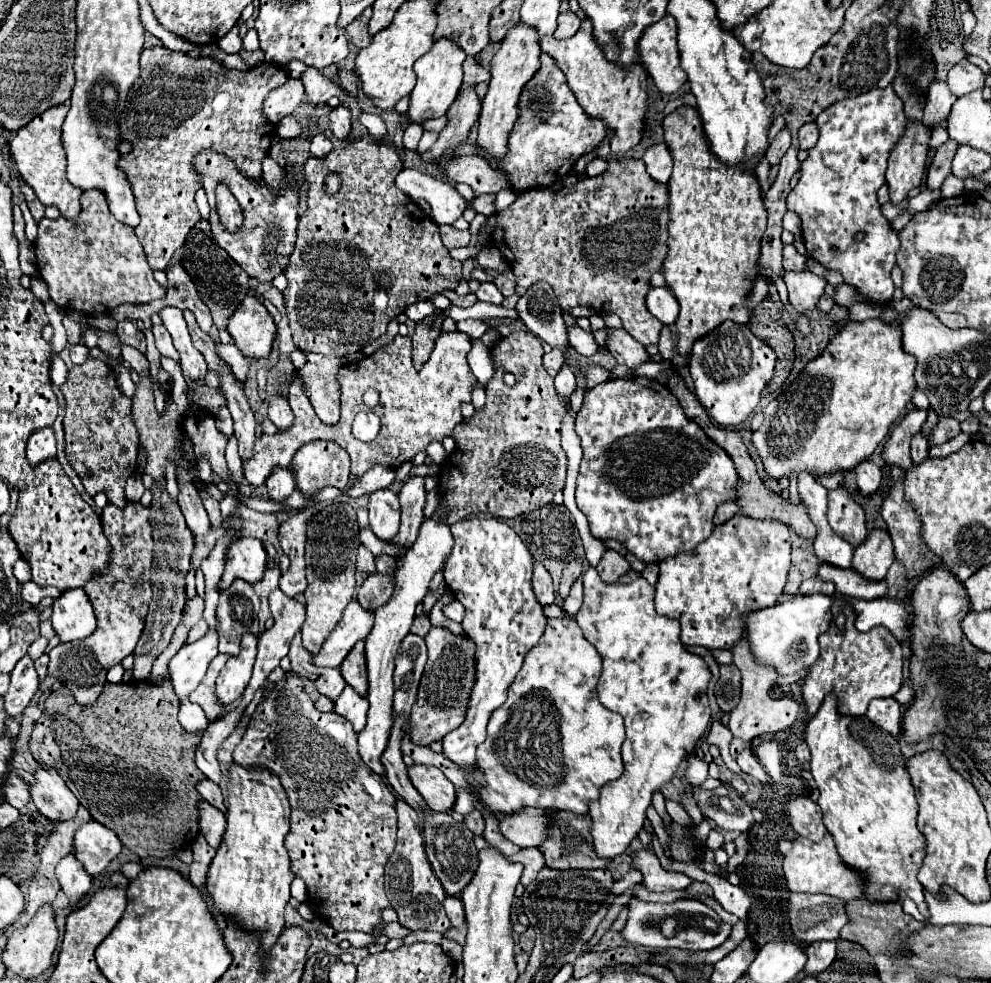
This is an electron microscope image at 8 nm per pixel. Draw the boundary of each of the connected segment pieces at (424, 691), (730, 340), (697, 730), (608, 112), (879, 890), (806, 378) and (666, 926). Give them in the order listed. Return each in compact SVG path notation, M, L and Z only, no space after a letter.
M431 627L425 643L429 659L419 683L415 707L411 709L411 741L423 747L443 739L449 731L463 723L475 679L475 645L467 637L455 637L447 629Z
M725 321L693 345L689 369L695 381L697 397L707 407L711 417L721 427L735 427L743 423L759 405L761 391L771 381L775 371L775 351L765 341L755 337L747 325Z
M589 569L583 575L583 605L577 613L577 623L583 631L583 637L599 651L603 669L597 683L597 697L601 705L609 711L617 711L625 721L625 743L623 743L623 765L625 771L617 781L607 783L601 789L601 797L589 803L591 817L591 835L595 853L601 859L615 859L629 843L637 837L639 829L645 823L645 809L651 805L651 795L655 789L661 789L679 769L683 759L695 751L695 741L701 739L711 725L711 709L707 705L707 687L711 681L711 671L707 663L689 653L679 641L679 623L657 615L653 607L655 587L649 585L643 577L623 585L623 583L605 583L599 579L595 569Z
M589 19L581 23L581 29L571 39L557 41L555 37L545 37L541 41L541 51L549 53L557 61L559 69L567 77L569 89L573 91L583 111L589 117L603 119L607 127L613 131L613 139L611 139L613 153L625 153L641 143L645 123L647 123L647 111L649 111L647 73L643 65L641 67L635 65L625 71L623 67L609 63L593 39L593 27Z
M829 695L829 697L823 701L819 713L807 723L807 729L805 729L805 743L807 743L809 749L811 749L811 773L813 773L813 779L815 779L815 783L817 783L817 789L819 789L819 793L821 793L821 797L819 797L819 807L821 807L821 811L823 811L823 823L825 823L827 831L829 831L829 833L833 835L833 839L835 839L837 853L839 853L841 861L843 861L845 865L851 865L851 867L863 877L863 893L865 893L865 899L867 899L867 901L879 901L879 903L883 903L883 901L899 901L899 891L901 891L901 893L905 893L909 899L915 901L917 909L919 909L921 915L925 915L925 919L927 919L927 903L925 903L923 887L921 887L921 883L917 881L917 871L919 871L919 867L921 867L921 863L923 863L923 857L925 857L925 839L923 839L921 831L917 829L917 801L915 801L915 791L913 791L911 779L909 779L909 775L907 775L907 765L905 765L905 757L903 757L903 753L901 753L899 741L897 741L893 735L881 731L881 729L879 729L877 725L873 725L867 717L857 717L857 719L855 719L855 717L841 717L841 715L837 713L835 697Z
M881 319L847 323L837 331L825 351L809 361L799 377L763 409L765 419L761 427L751 433L751 443L765 465L767 477L779 481L803 471L821 477L835 471L849 471L857 463L869 459L869 455L889 435L891 425L903 413L905 405L911 401L911 395L915 391L913 371L915 357L907 355L901 347L899 321L891 325L883 323Z
M631 899L629 905L629 921L625 929L621 931L623 937L633 945L645 945L645 947L677 947L687 951L709 951L725 943L731 935L731 925L723 923L721 917L707 907L701 901L675 901L675 903L645 903L639 899Z

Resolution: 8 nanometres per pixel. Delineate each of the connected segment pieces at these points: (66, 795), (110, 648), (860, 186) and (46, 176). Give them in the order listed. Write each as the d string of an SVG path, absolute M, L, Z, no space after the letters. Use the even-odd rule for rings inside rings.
M39 767L33 773L35 781L29 785L31 799L37 811L51 821L73 819L79 807L77 797L69 791L63 777L53 769Z
M127 503L123 509L107 505L103 509L101 523L103 533L111 545L111 559L103 575L95 575L91 583L83 585L97 617L97 629L93 635L81 641L61 643L49 651L49 673L57 677L65 687L69 687L77 703L81 705L95 703L103 689L105 673L109 671L109 667L121 663L129 653L133 653L141 637L153 595L151 585L145 579L145 573L151 569L153 559L149 507L143 507L141 503Z
M893 87L879 91L869 91L851 99L833 103L817 117L819 141L809 151L809 157L801 163L801 179L791 189L787 197L787 209L795 211L801 217L801 237L807 247L807 255L819 261L823 267L839 271L845 277L845 283L851 285L863 301L869 303L887 303L895 291L891 281L891 269L895 265L895 253L899 249L899 237L891 231L889 221L881 215L877 191L885 185L885 169L895 143L901 139L907 117L903 113L903 101L897 97ZM863 231L863 241L855 241L855 233Z
M55 105L47 109L43 115L37 115L29 125L19 129L11 141L11 157L17 165L19 175L23 181L35 191L37 199L43 205L55 205L63 217L75 219L81 211L81 191L79 187L71 185L67 179L67 161L63 155L63 145L61 145L61 125L67 115L67 105Z

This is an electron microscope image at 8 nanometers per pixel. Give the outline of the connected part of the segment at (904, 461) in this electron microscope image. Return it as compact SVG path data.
M915 409L911 413L907 413L903 417L903 421L893 429L893 433L887 439L885 449L883 449L883 459L889 465L897 465L897 467L903 467L903 469L911 467L909 441L917 431L921 431L925 421L927 421L927 411L925 409Z

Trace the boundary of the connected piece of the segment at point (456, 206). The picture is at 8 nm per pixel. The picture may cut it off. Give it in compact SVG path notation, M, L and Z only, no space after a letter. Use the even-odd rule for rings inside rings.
M403 169L397 175L395 187L401 189L413 201L425 199L427 203L431 203L433 221L439 225L443 225L443 223L451 225L455 219L459 219L463 215L463 211L467 207L465 199L457 193L453 183L431 177L417 169Z

